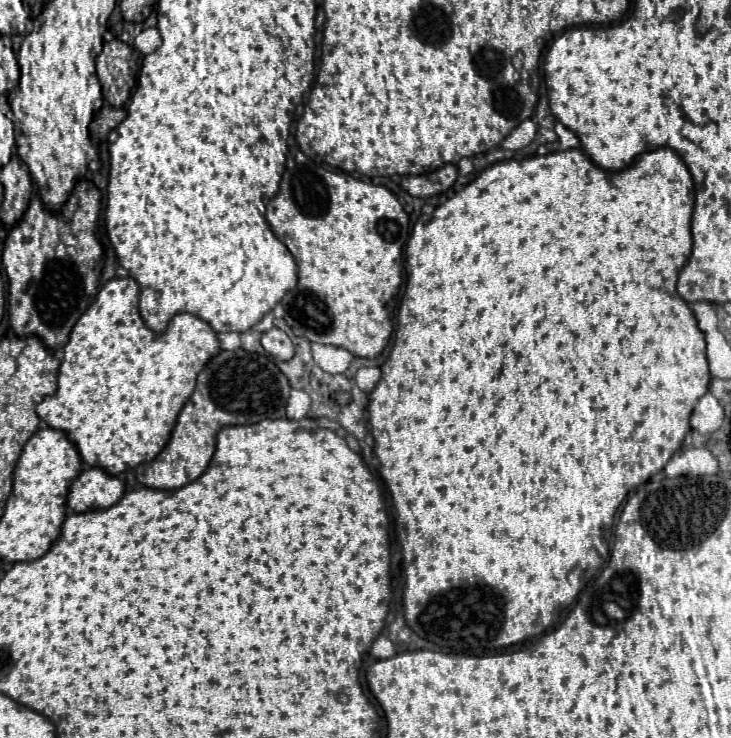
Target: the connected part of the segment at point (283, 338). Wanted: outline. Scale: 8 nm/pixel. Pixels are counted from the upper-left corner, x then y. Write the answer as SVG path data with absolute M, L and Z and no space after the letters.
M276 324L272 330L262 333L261 344L268 354L272 354L276 360L290 360L294 356L294 342L288 338L286 332L282 332Z

